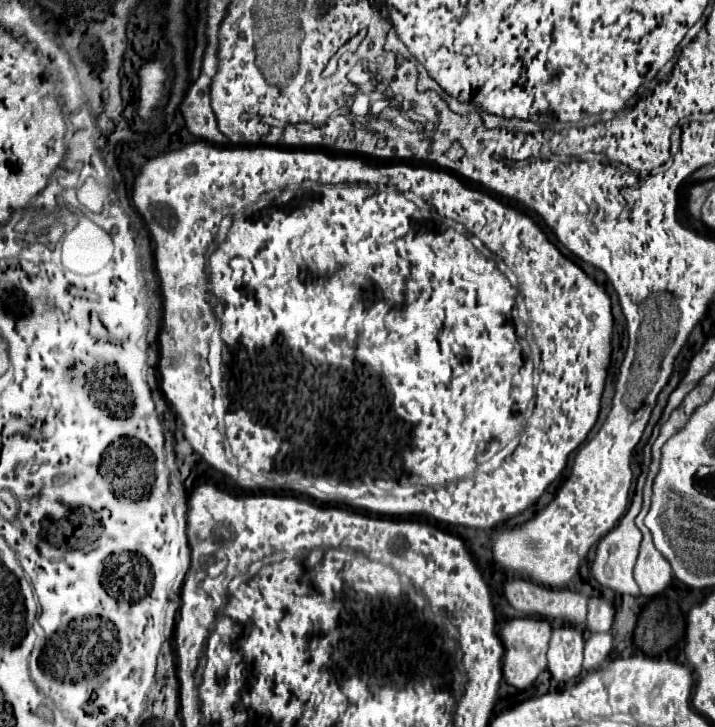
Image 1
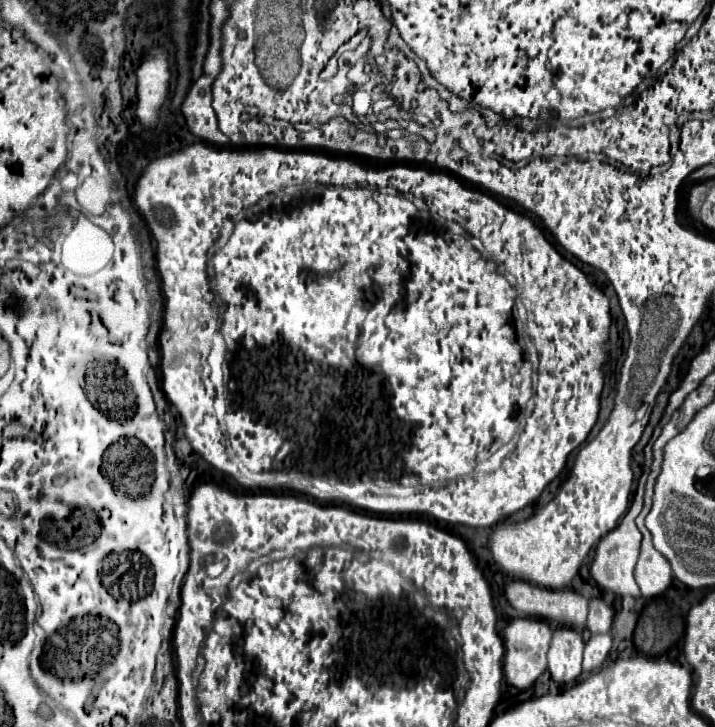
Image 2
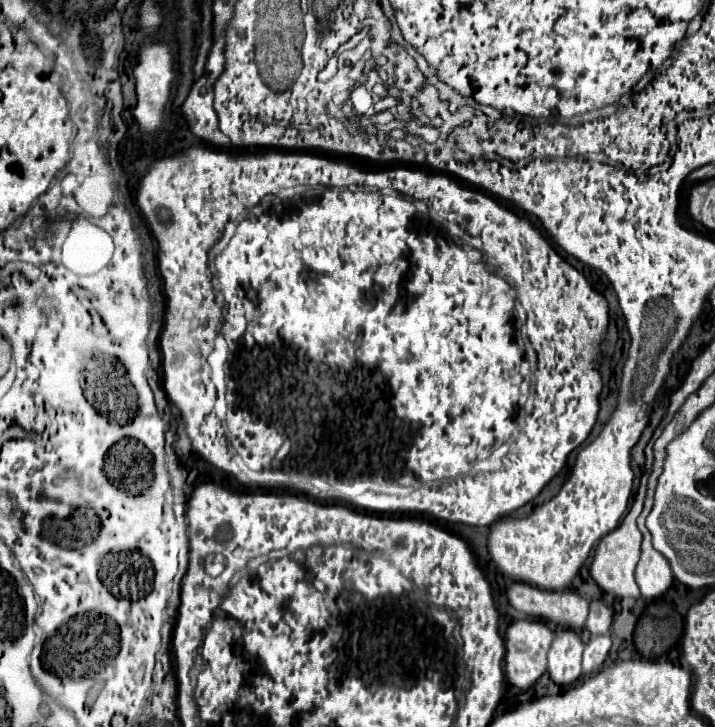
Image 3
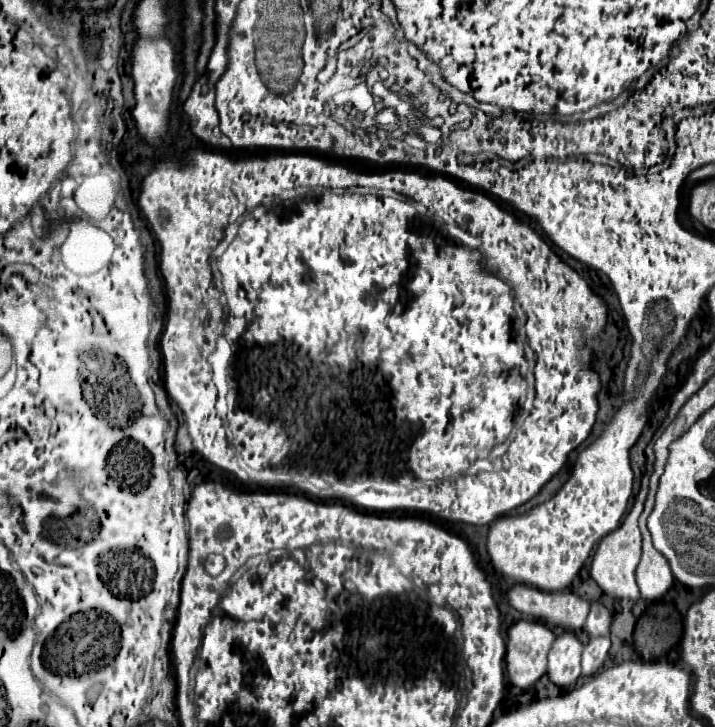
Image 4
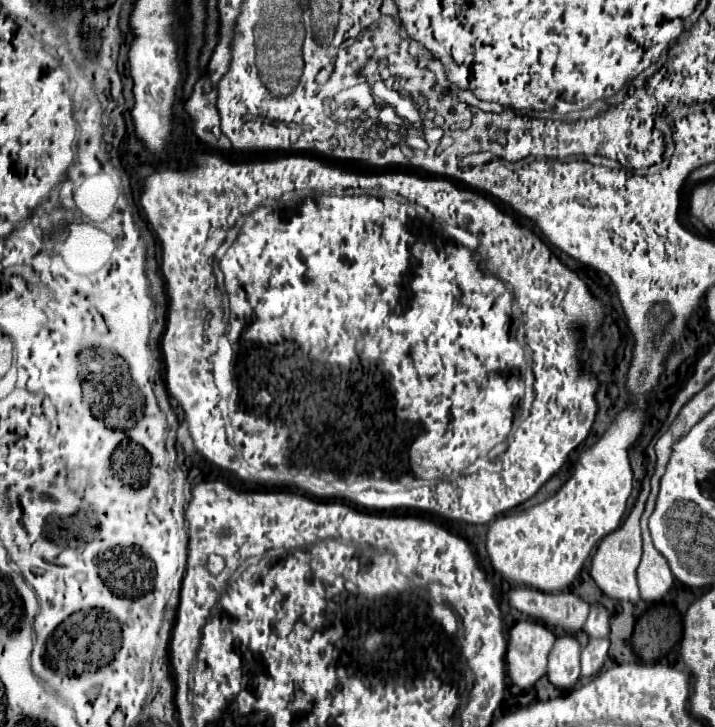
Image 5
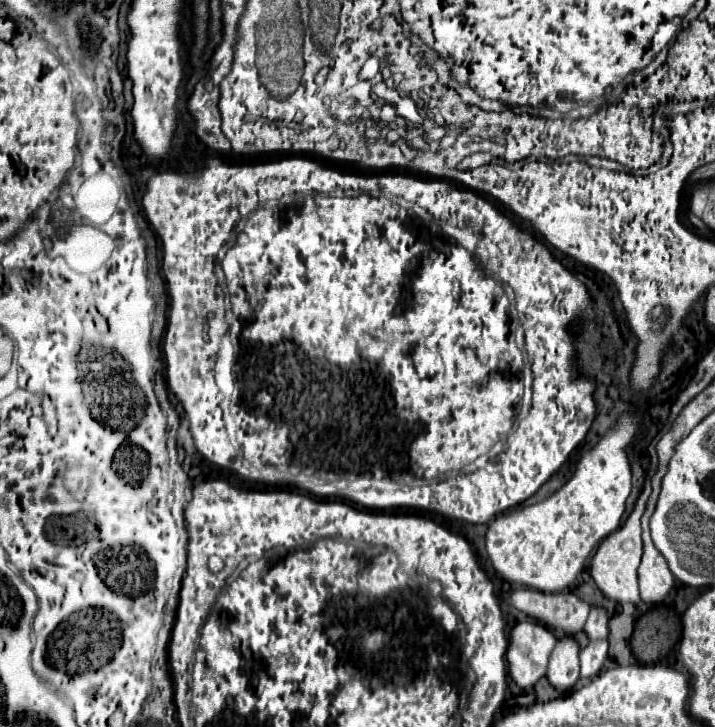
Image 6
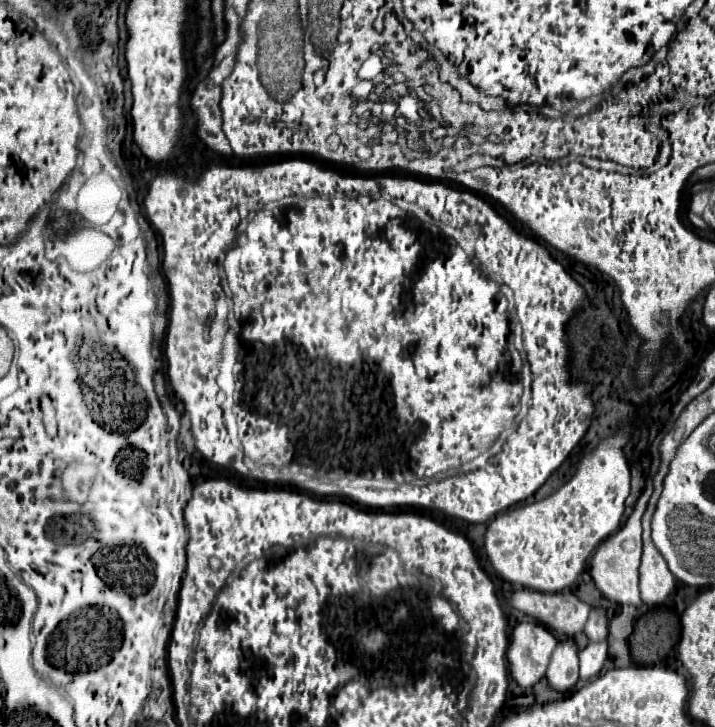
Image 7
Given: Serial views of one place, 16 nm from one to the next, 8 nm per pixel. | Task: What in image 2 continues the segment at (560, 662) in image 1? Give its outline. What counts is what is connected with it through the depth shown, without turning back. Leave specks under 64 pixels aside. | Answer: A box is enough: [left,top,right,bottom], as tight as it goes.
[548,628,582,682]

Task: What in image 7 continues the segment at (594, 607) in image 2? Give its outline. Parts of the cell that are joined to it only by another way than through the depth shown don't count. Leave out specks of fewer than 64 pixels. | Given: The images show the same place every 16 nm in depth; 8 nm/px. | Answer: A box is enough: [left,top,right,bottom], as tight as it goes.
[584,608,608,642]

